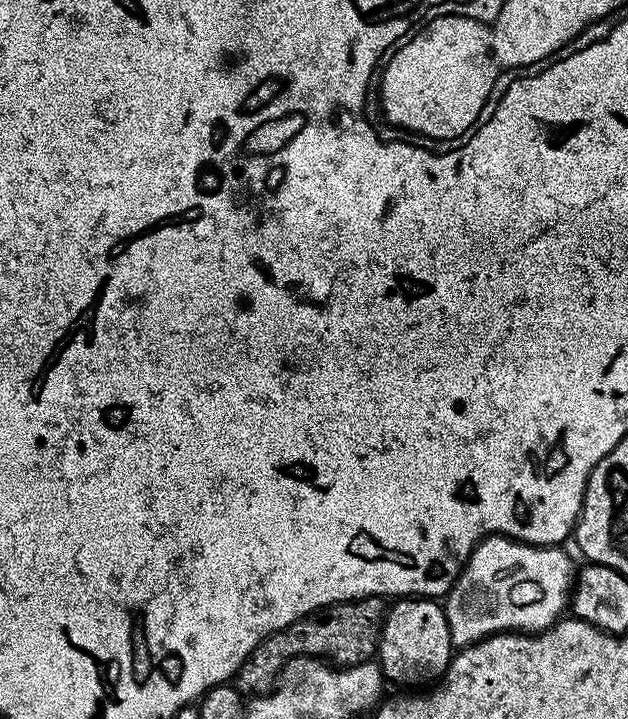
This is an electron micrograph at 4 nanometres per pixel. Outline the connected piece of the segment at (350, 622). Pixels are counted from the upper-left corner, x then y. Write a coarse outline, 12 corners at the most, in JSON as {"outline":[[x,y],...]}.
{"outline":[[381,597],[330,604],[267,636],[234,677],[272,691],[293,656],[336,666],[377,655]]}

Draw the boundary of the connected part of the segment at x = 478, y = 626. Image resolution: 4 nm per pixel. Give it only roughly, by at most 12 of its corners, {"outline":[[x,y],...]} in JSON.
{"outline":[[485,536],[442,607],[453,645],[543,632],[574,587],[560,546]]}

